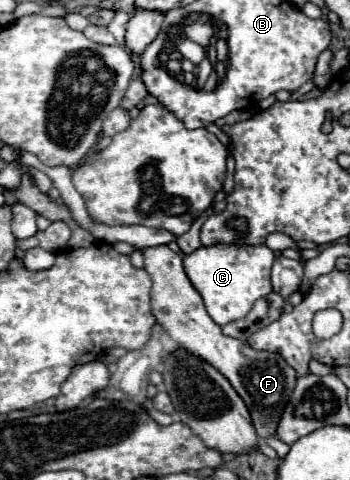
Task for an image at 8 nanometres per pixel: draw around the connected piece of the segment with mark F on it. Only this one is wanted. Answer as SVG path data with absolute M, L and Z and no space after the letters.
M166 245L148 247L148 249L142 249L142 253L144 253L144 269L154 281L152 313L156 317L158 325L190 355L208 361L222 375L226 375L226 379L232 383L232 387L238 391L238 395L248 405L260 439L274 435L280 415L294 391L296 371L278 353L258 351L240 339L222 335L222 327L218 323L214 323L210 319L210 315L206 313L200 293L196 291L196 295L194 295L194 287L182 267L182 255L174 253Z

